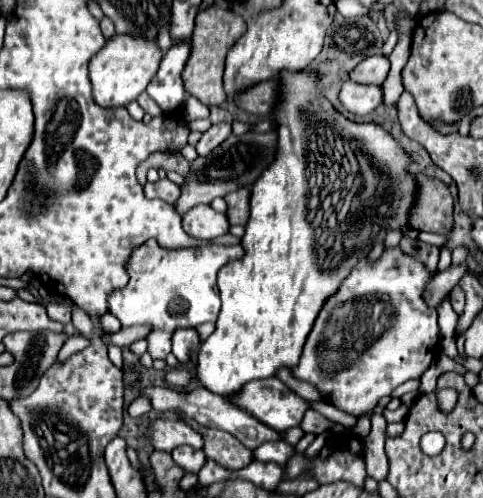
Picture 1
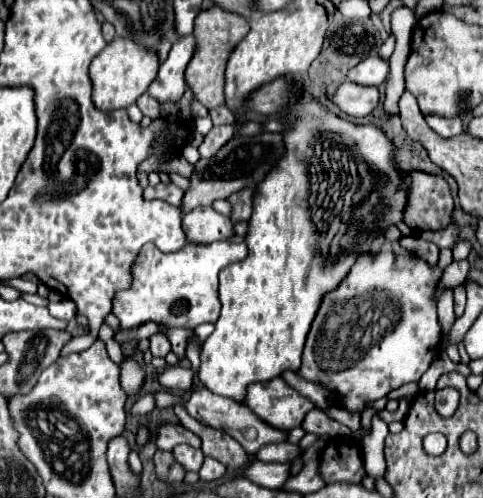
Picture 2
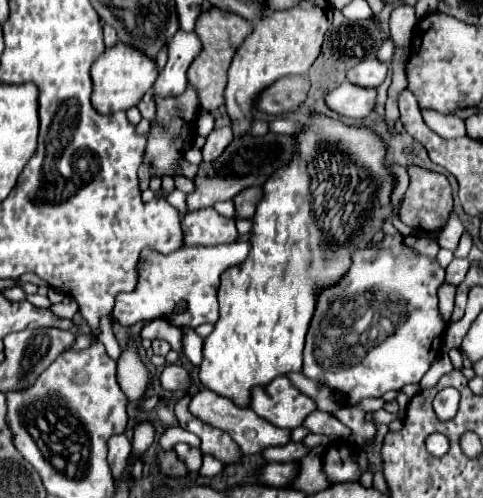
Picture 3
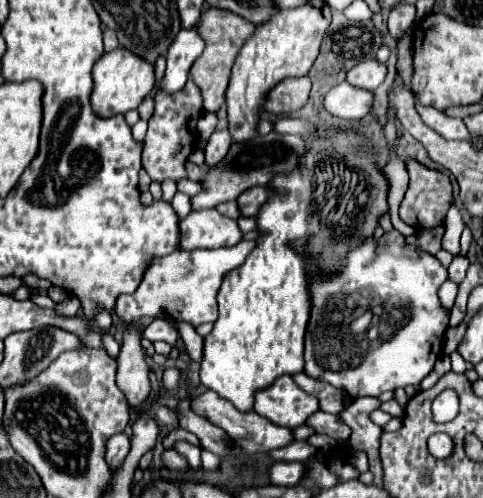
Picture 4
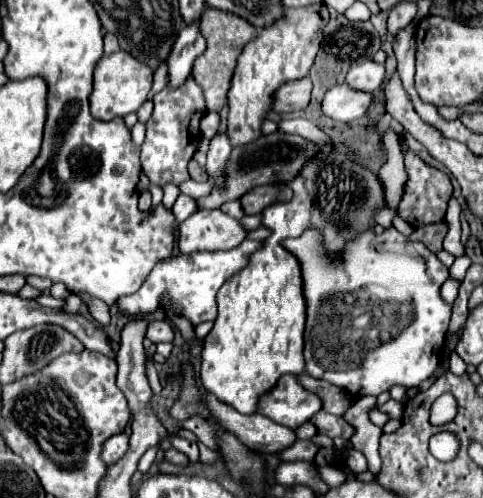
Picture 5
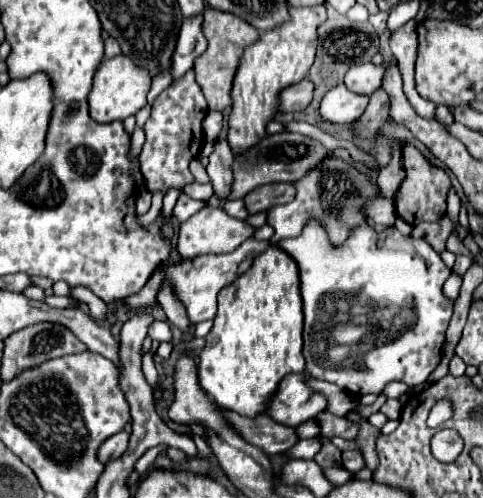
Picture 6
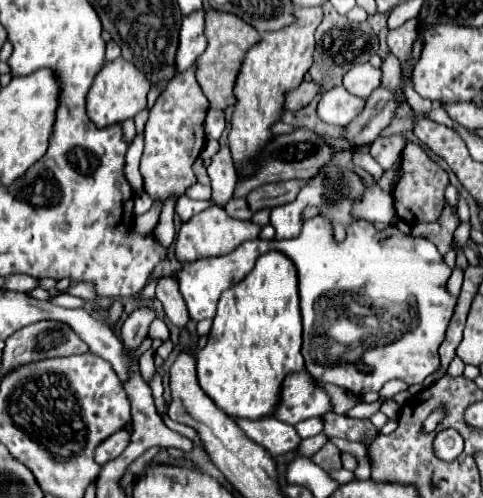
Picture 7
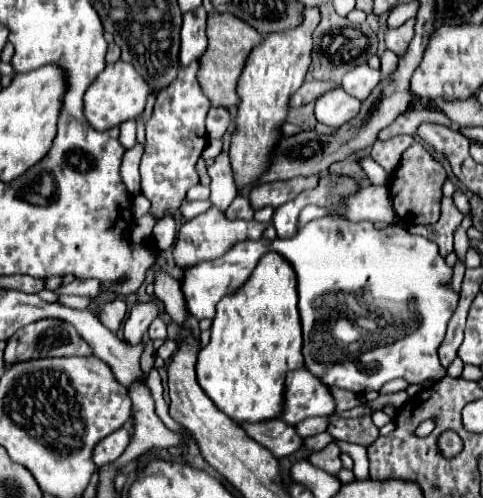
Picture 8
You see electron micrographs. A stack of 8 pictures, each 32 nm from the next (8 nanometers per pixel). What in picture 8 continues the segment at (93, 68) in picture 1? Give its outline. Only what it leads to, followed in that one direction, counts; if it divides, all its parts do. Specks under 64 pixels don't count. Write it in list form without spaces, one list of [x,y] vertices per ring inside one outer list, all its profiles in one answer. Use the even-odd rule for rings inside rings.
[[[124,60],[106,64],[106,68],[98,74],[98,78],[86,90],[84,114],[86,114],[88,122],[92,124],[92,128],[96,128],[96,130],[108,130],[108,128],[120,126],[122,122],[134,120],[138,114],[144,112],[148,92],[150,92],[150,86],[136,72],[136,68],[132,68],[132,64],[126,64]]]

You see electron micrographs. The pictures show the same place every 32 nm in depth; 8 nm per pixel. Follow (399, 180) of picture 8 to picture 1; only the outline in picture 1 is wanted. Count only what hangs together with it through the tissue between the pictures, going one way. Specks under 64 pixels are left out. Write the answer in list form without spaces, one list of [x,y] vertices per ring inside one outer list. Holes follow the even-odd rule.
[[[424,176],[420,180],[420,200],[416,200],[416,208],[410,216],[410,226],[418,232],[434,232],[440,236],[448,236],[454,228],[452,218],[452,196],[448,188]]]

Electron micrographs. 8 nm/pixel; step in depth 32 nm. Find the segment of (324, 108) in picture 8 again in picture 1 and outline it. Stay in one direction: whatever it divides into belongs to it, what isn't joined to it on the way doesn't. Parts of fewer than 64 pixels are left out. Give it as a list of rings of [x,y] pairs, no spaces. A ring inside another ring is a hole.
[[[346,80],[342,90],[340,90],[340,100],[342,104],[362,116],[362,114],[370,114],[374,112],[380,104],[384,104],[382,100],[382,88],[374,86],[374,84],[356,84],[352,80]]]

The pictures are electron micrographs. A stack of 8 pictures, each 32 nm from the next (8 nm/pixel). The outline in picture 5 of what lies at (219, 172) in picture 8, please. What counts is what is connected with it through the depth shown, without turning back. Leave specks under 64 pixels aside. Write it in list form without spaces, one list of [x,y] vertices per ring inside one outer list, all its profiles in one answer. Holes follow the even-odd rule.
[[[218,132],[218,134],[210,140],[206,170],[210,172],[212,178],[224,168],[228,156],[230,156],[230,150],[232,150],[232,144],[230,144],[230,138],[226,136],[226,132]]]

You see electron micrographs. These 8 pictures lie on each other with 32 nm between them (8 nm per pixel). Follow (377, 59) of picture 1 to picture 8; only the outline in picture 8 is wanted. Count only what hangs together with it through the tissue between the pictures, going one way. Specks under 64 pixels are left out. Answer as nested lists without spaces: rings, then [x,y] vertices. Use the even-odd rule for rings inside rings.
[[[360,64],[354,70],[350,70],[344,78],[342,78],[342,88],[352,94],[358,100],[366,100],[368,94],[380,84],[382,74],[380,70],[370,68],[368,64]]]

